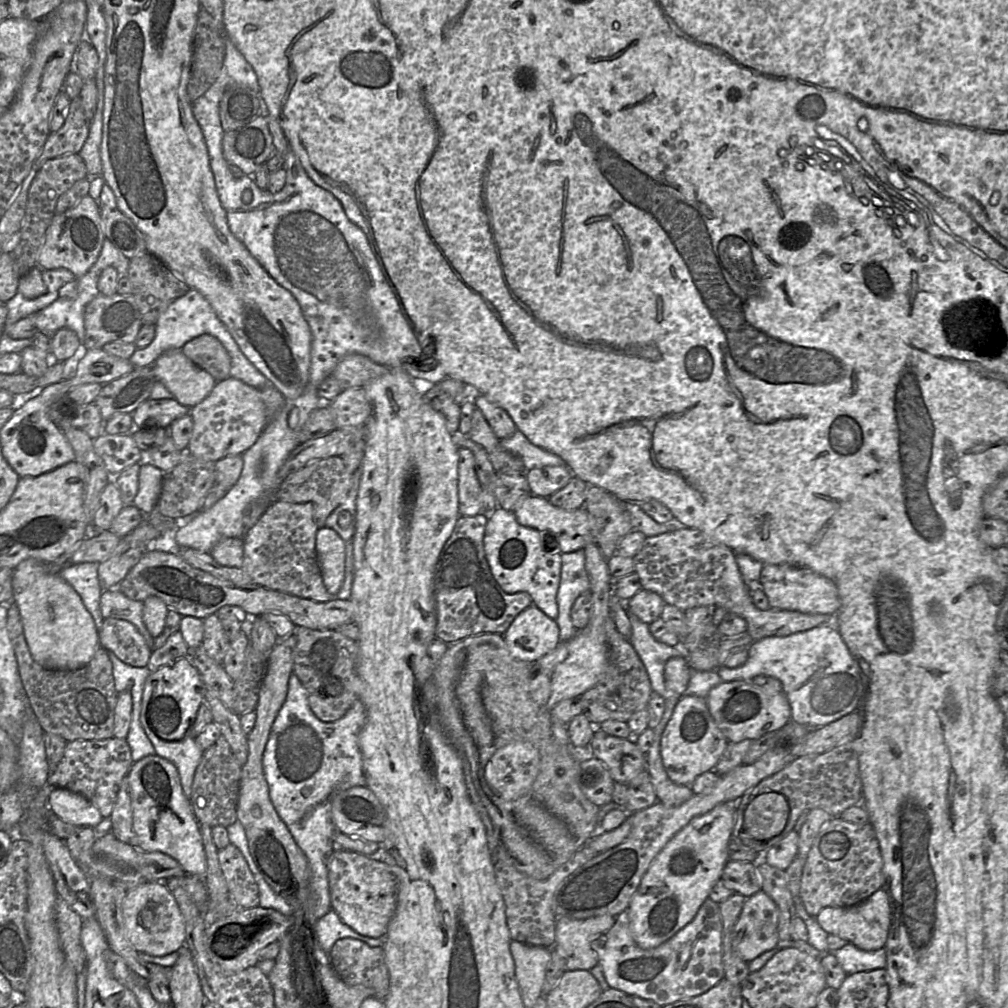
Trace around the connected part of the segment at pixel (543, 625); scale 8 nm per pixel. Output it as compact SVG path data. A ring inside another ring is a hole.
M534 604L514 619L504 638L512 655L526 662L538 661L561 642L557 621Z

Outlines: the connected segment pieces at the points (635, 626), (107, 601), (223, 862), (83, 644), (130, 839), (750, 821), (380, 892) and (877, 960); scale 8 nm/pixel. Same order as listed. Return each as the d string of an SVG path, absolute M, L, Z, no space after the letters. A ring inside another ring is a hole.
M629 613L629 619L632 625L630 643L647 670L653 694L667 700L669 691L665 684L665 665L673 657L687 659L689 653L681 642L672 647L657 641L649 630L650 624L642 622L635 615Z
M105 590L100 598L100 611L104 619L114 618L132 623L144 637L147 646L154 650L154 639L142 619L142 601L131 600L120 591Z
M229 843L218 850L218 861L227 883L230 898L240 908L259 906L259 889L240 850Z
M29 558L13 569L13 603L21 615L24 636L33 659L46 669L78 669L90 662L100 646L98 632L77 592L59 574L48 573L46 564Z
M127 775L123 777L111 815L111 830L118 840L128 845L137 847L138 838L132 826L132 808L130 788Z
M761 794L749 804L743 829L755 840L768 841L783 831L788 822L789 811L788 801L782 794Z
M334 849L326 864L331 909L357 933L372 938L385 936L397 906L398 882L392 867L342 849Z
M847 943L831 953L834 954L848 975L875 969L886 969L887 952L885 947L874 951L865 951Z

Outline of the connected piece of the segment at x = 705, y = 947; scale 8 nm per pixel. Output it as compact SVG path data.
M707 898L691 922L680 929L674 936L658 947L643 949L637 945L630 931L628 911L616 916L616 922L606 932L606 938L600 937L592 942L592 948L598 955L608 985L621 990L629 996L639 996L652 1000L661 1007L681 999L698 996L710 990L724 979L723 966L723 922L719 904Z

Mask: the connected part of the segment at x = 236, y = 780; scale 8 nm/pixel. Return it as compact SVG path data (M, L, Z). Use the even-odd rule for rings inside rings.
M222 735L204 751L194 774L189 798L199 823L210 827L216 825L228 827L237 820L241 768Z

